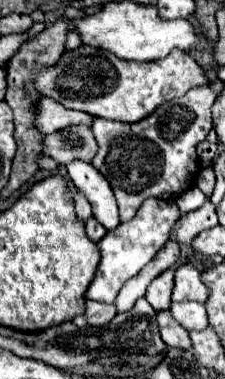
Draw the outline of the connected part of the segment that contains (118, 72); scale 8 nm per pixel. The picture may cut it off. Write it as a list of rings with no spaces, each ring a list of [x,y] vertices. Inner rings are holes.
[[[79,47],[75,51],[65,51],[55,67],[47,67],[37,75],[37,91],[45,97],[55,99],[67,109],[85,111],[93,117],[113,119],[123,123],[137,123],[151,115],[161,103],[183,97],[191,87],[209,85],[205,71],[195,63],[195,59],[185,51],[171,51],[161,61],[137,63],[123,61],[109,51]]]

